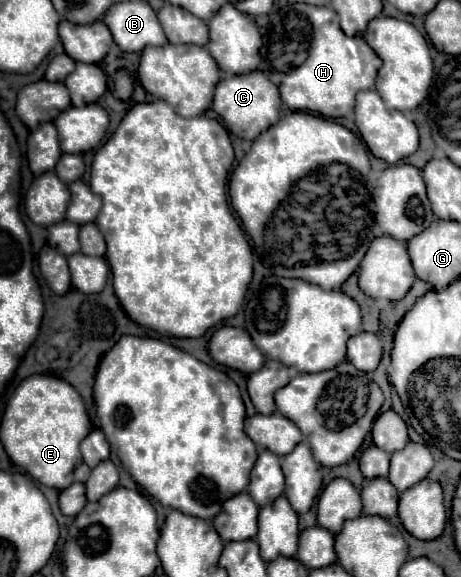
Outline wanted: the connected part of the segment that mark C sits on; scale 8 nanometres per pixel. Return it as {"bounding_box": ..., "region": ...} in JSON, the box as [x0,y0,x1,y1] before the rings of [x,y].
{"bounding_box":[213,70,279,140],"region":[[[259,70],[249,72],[247,76],[225,76],[213,94],[213,110],[221,116],[227,130],[243,140],[255,140],[263,130],[279,120],[279,88],[267,80],[267,76]]]}

